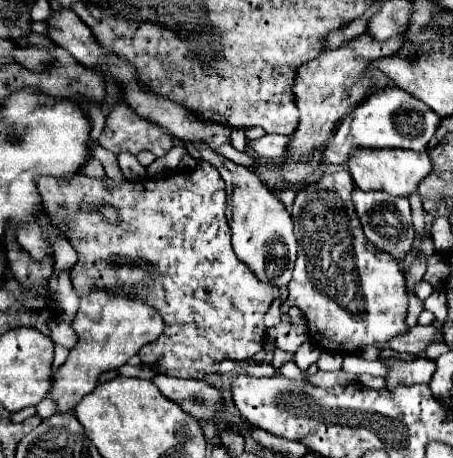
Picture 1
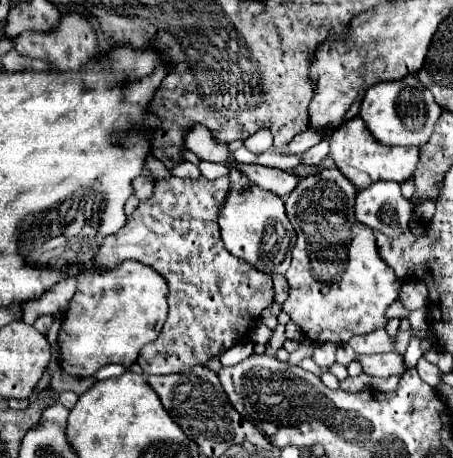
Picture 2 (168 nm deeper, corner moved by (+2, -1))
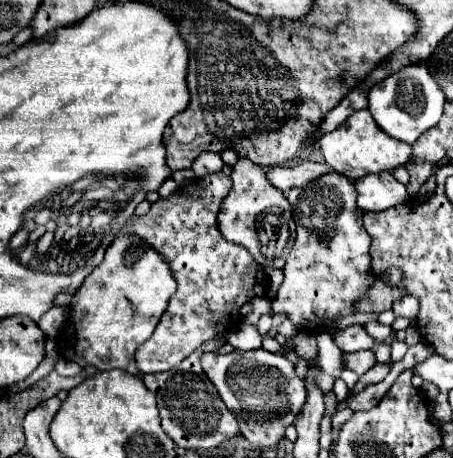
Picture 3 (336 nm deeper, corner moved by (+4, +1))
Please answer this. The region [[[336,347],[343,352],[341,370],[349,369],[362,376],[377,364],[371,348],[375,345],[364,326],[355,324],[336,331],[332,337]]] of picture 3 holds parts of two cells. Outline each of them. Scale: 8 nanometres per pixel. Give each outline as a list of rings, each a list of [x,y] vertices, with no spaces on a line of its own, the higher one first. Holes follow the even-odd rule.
[[[355,324],[336,331],[332,337],[336,347],[339,347],[342,352],[355,352],[360,350],[371,350],[375,345],[375,339],[373,339],[364,326]]]
[[[372,350],[343,352],[341,370],[349,369],[349,371],[353,371],[356,375],[362,376],[376,364],[376,357]]]

